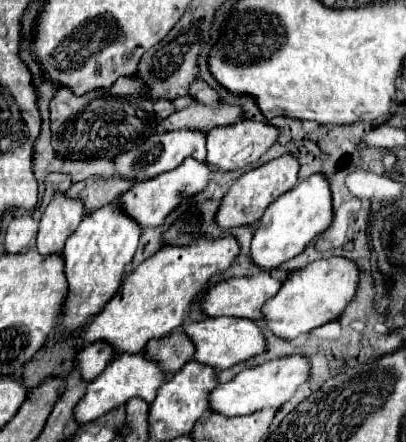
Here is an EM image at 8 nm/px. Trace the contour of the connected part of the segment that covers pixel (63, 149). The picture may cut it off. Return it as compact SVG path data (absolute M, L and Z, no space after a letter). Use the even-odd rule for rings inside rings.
M135 76L119 78L111 88L99 88L85 96L75 96L69 92L69 88L59 88L49 104L51 112L51 146L59 158L65 160L93 160L93 158L107 158L131 150L133 146L143 144L147 136L155 134L155 116L153 116L153 104L147 98L145 86Z

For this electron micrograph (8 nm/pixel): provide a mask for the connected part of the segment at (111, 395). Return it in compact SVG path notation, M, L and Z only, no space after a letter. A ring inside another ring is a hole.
M121 354L107 364L107 368L101 372L99 378L95 378L93 382L87 384L85 396L81 398L79 406L75 406L75 410L73 410L73 418L79 426L93 422L135 396L143 398L147 404L151 404L157 394L157 388L163 382L165 382L165 374L153 360L147 360L143 354Z

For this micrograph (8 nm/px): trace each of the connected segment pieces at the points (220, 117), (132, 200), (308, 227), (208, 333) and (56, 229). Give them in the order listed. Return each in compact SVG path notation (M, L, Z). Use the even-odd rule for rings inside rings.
M193 104L193 106L187 106L187 108L179 110L179 112L173 112L165 120L161 120L159 128L163 132L181 130L181 128L207 132L207 130L217 128L217 126L233 124L239 118L241 118L239 106L231 106L231 104L213 104L213 106Z
M187 158L179 168L165 172L153 180L145 180L141 184L133 184L125 194L121 194L117 198L119 208L123 208L123 212L127 212L127 216L131 216L141 228L155 228L161 226L165 216L177 208L183 200L193 198L193 194L201 192L207 182L209 182L209 174L213 170L209 170L209 166L205 162L197 162L193 158Z
M313 174L309 180L301 180L293 190L279 196L255 224L251 240L251 262L261 270L273 270L295 258L305 246L323 230L329 228L333 218L331 212L331 190L325 176Z
M209 318L209 320L201 320L201 322L191 322L191 324L183 324L181 326L183 334L187 338L193 340L195 344L195 362L207 364L215 370L225 370L231 368L239 362L245 362L251 356L257 356L265 350L265 338L261 334L261 330L255 326L255 322L245 320L245 318Z
M55 194L39 224L37 252L43 256L59 254L63 250L67 236L75 232L81 220L83 204L75 198L67 198L65 194Z

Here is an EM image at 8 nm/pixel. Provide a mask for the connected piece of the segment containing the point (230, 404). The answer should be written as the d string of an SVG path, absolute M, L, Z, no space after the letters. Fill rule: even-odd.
M303 356L271 360L271 362L265 362L263 366L245 368L235 378L231 378L225 384L217 384L217 388L209 392L209 410L223 414L227 418L247 416L263 408L277 410L281 408L281 404L285 404L295 394L299 384L307 382L307 378L309 378L309 362Z

